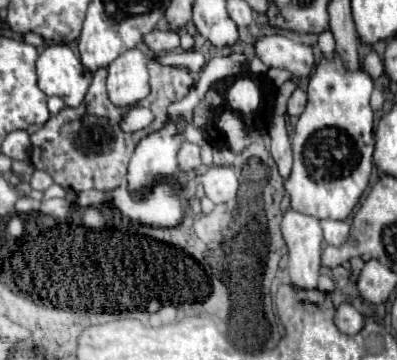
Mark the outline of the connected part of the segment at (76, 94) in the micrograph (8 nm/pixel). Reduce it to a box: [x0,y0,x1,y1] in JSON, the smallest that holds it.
[37,44,89,108]

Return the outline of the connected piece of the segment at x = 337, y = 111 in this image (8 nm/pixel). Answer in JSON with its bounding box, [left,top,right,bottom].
[285,56,373,220]

